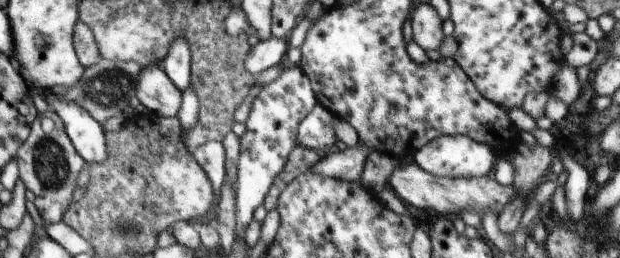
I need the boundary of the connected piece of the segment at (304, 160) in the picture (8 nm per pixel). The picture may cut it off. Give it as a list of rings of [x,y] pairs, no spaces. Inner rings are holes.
[[[296,144],[288,157],[285,169],[275,176],[273,185],[269,188],[265,201],[262,203],[266,211],[276,208],[280,193],[284,191],[288,183],[291,183],[298,175],[311,170],[318,161],[320,161],[320,157],[316,151],[307,149],[301,144]]]

